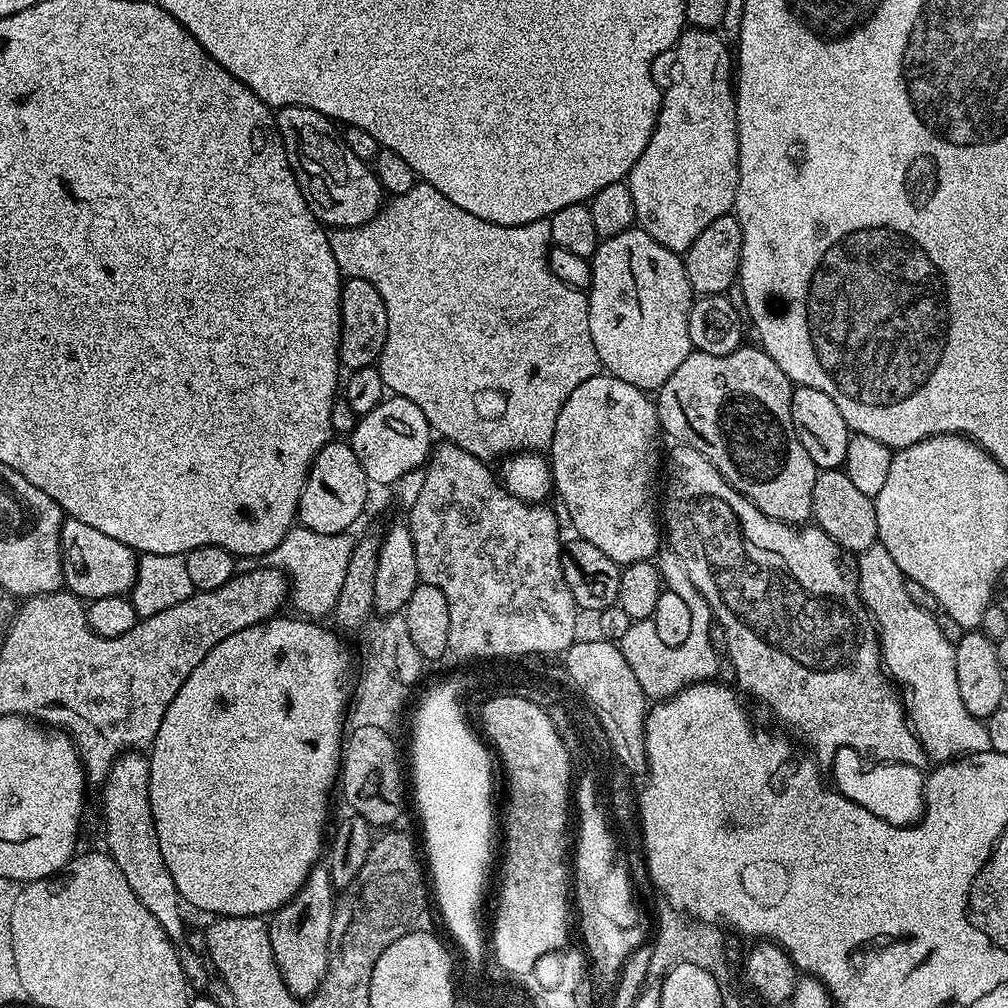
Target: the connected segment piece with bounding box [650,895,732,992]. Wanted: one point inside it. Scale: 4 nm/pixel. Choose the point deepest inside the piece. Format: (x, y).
(701, 945)

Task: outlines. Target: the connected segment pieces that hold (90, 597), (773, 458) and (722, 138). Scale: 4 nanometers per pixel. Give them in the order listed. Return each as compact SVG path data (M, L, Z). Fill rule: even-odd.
M65 519L60 530L60 561L64 571L63 587L80 597L81 601L91 602L98 598L128 596L136 581L138 556L130 546L86 526L86 522Z
M742 346L730 354L706 354L692 351L670 374L670 378L658 390L655 397L656 413L660 416L660 426L665 433L673 436L673 441L698 450L762 514L783 524L804 526L812 520L814 502L814 482L816 463L806 454L792 421L792 389L794 387L785 374L770 358L770 354L759 346Z
M685 27L677 40L674 49L676 55L676 64L680 67L680 77L673 82L669 88L665 87L662 92L662 103L660 105L660 113L656 119L654 126L654 134L650 138L650 142L646 142L646 150L642 150L642 158L638 158L638 162L634 162L634 166L628 171L626 183L630 190L630 198L634 198L634 206L636 207L636 224L643 228L646 234L650 234L650 238L654 238L662 246L666 246L671 252L683 254L688 251L690 245L694 242L694 238L698 238L698 234L702 234L702 230L706 230L706 226L710 226L710 222L714 222L714 218L722 218L729 215L733 211L736 202L736 191L738 190L738 182L740 181L740 167L738 166L738 134L736 133L736 93L734 91L734 60L728 57L728 48L725 37L719 31L709 30L706 28Z

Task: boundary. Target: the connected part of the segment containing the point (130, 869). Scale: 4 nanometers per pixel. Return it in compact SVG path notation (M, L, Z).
M133 750L119 756L113 762L102 785L102 816L106 832L106 850L118 863L126 882L138 900L154 918L158 919L172 943L179 944L185 938L186 926L180 912L182 901L173 878L162 858L158 846L156 828L153 826L149 802L149 764L147 757Z

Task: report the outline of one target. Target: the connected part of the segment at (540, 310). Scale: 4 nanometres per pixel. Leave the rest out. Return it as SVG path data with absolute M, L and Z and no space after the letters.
M418 182L406 194L391 197L381 207L380 211L376 213L376 216L370 218L370 222L366 222L362 226L354 226L353 228L331 229L328 232L328 241L330 242L330 254L334 254L334 262L338 262L338 270L341 277L366 278L366 282L370 282L370 286L374 286L374 290L378 290L378 294L382 294L382 302L386 302L386 318L388 319L386 346L380 355L378 367L382 374L384 387L391 395L401 396L410 402L414 402L414 406L418 406L418 410L422 410L422 414L426 414L426 422L432 427L432 431L437 437L443 438L447 443L457 444L459 448L466 450L470 454L474 454L482 461L492 462L495 456L504 458L509 454L518 452L535 452L540 454L545 450L551 449L552 439L554 438L554 422L558 422L558 414L562 410L562 406L566 406L566 398L570 398L570 394L574 394L574 390L578 390L578 386L582 386L582 382L586 382L586 378L594 378L598 375L601 367L598 350L594 350L594 342L590 338L590 310L588 309L587 295L581 289L571 288L566 282L562 282L553 274L552 267L548 265L548 254L550 245L552 244L552 235L550 234L548 220L535 220L522 226L498 226L494 222L486 222L482 218L474 218L474 214L469 214L467 210L462 210L462 206L454 206L454 202L450 202L450 198L446 198L446 194L438 194L438 190L434 190L434 186Z

